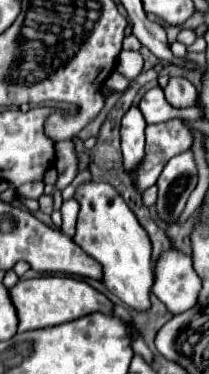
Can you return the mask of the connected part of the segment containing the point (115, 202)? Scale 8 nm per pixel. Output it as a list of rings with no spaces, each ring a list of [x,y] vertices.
[[[81,183],[75,191],[79,203],[77,231],[73,241],[89,253],[103,267],[103,285],[119,297],[123,303],[137,311],[149,309],[149,295],[153,287],[153,259],[151,241],[145,229],[139,225],[133,211],[127,207],[125,199],[109,183]]]

